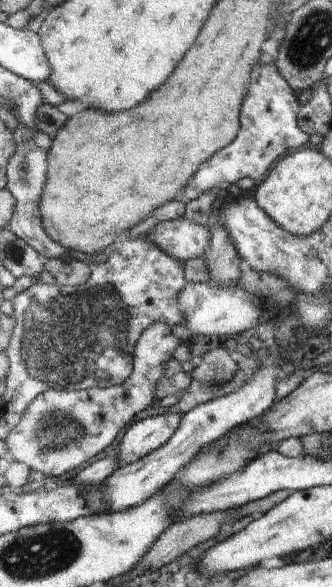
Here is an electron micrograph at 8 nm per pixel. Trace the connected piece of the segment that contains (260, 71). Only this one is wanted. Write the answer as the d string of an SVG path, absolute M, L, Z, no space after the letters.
M257 63L250 74L247 94L244 96L240 108L241 125L235 140L218 150L209 160L202 162L196 170L194 178L197 186L203 190L233 189L237 181L245 176L255 180L256 184L261 183L270 168L287 152L292 153L298 148L303 148L309 141L309 134L304 133L298 125L298 112L300 109L297 94L289 86L289 83L280 75L274 63L261 65Z

